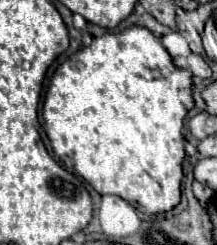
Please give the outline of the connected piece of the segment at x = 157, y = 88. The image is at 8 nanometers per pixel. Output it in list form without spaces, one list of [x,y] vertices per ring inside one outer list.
[[[132,25],[120,33],[104,33],[100,37],[94,37],[88,47],[78,49],[74,55],[70,55],[64,63],[60,63],[50,79],[44,105],[42,107],[42,121],[44,131],[48,135],[50,145],[54,149],[55,156],[66,166],[72,167],[74,173],[84,177],[100,195],[118,195],[130,205],[134,205],[142,213],[164,213],[172,211],[180,203],[180,183],[182,183],[182,161],[184,161],[184,117],[194,107],[192,99],[192,73],[186,69],[180,69],[172,63],[170,53],[164,49],[160,39],[146,27]]]

